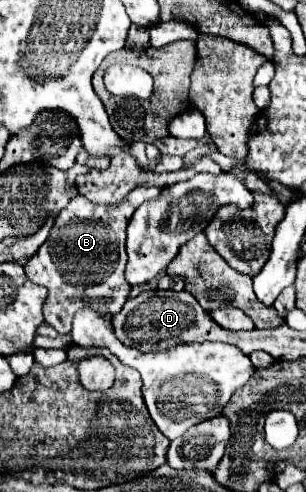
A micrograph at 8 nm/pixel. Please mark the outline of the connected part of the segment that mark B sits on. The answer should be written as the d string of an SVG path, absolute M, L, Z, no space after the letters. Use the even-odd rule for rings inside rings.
M136 187L128 193L130 201L120 201L118 205L110 207L110 221L106 221L106 213L102 217L100 209L92 209L92 213L86 217L66 217L66 209L58 213L54 229L50 231L46 243L24 265L28 279L48 289L48 297L44 301L44 323L64 335L72 329L72 317L76 309L82 309L84 305L100 309L100 313L108 315L122 311L122 305L126 303L132 289L132 285L124 277L126 225L140 203L158 197L160 191L162 189L158 187Z

